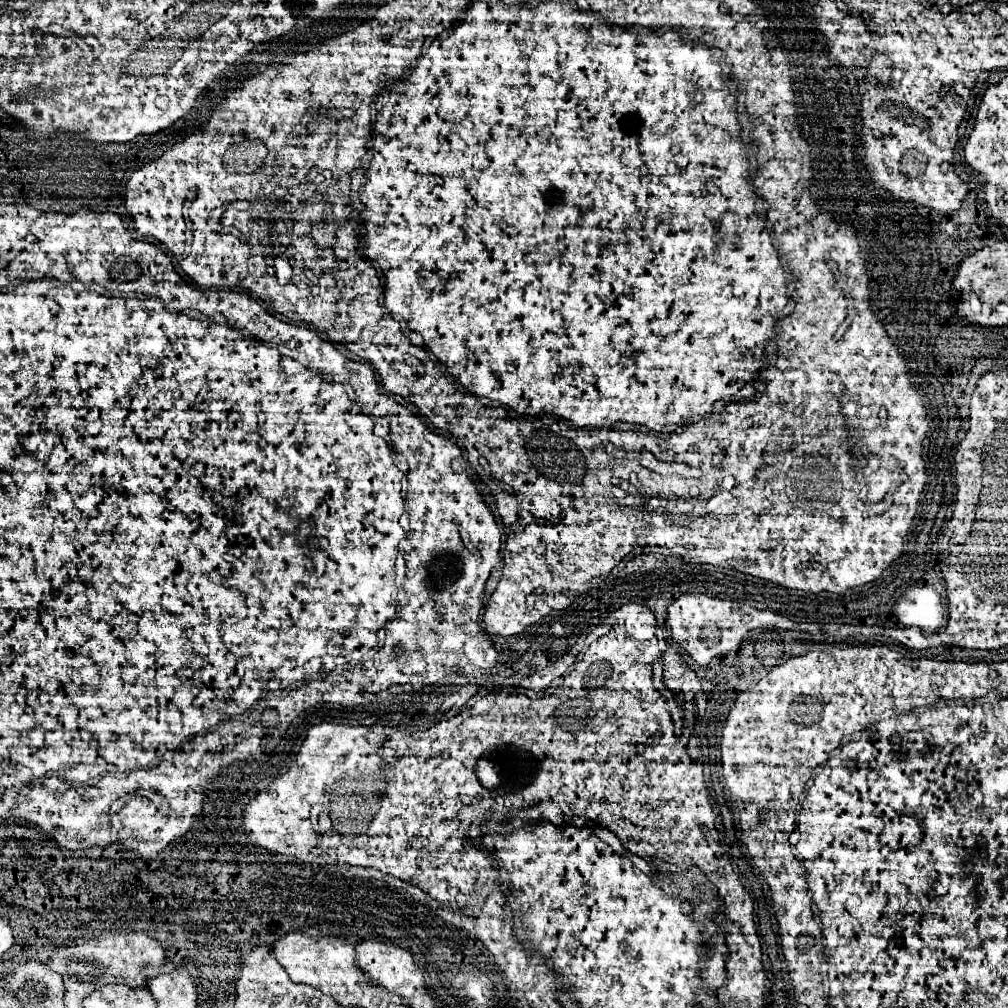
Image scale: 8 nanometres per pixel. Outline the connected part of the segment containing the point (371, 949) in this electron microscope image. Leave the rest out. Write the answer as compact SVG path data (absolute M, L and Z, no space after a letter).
M379 941L355 945L355 963L379 987L423 987L425 977L413 955L401 947Z

